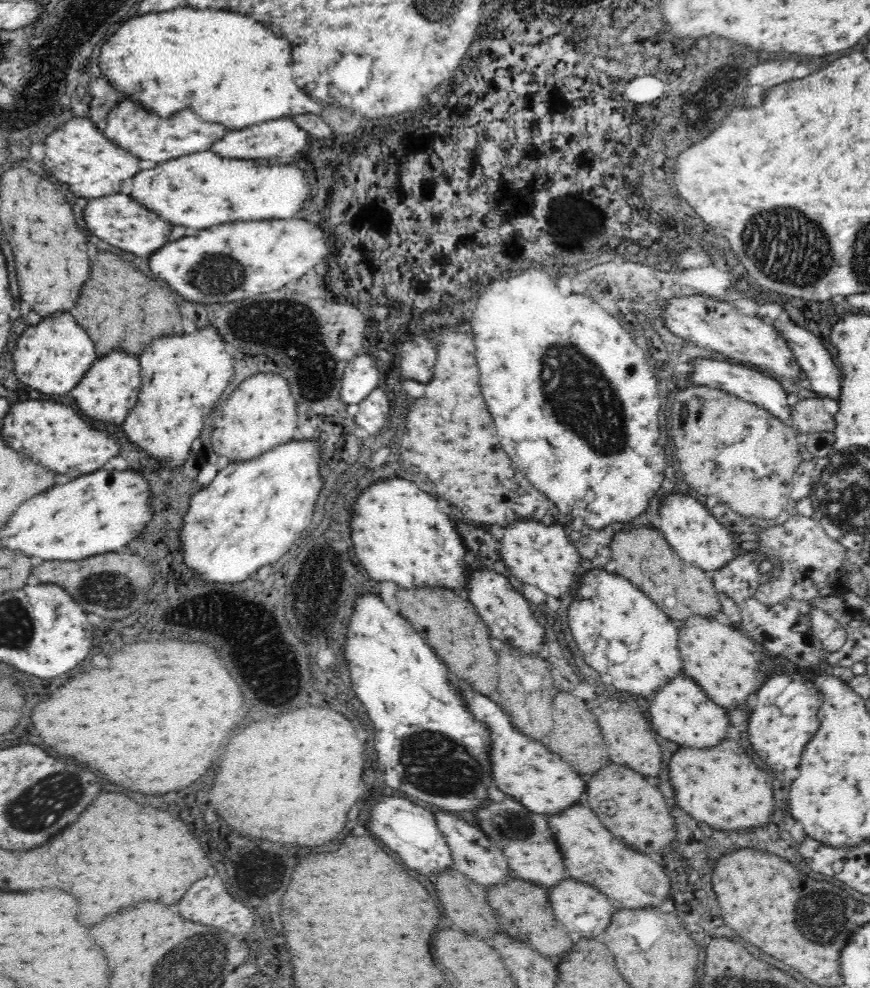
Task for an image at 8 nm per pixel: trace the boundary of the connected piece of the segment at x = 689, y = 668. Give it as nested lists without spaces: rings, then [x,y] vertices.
[[[692,618],[686,622],[686,628],[680,632],[680,654],[684,660],[684,674],[688,674],[716,706],[726,710],[744,708],[748,696],[758,692],[762,680],[766,680],[764,672],[758,674],[758,662],[764,660],[758,646],[754,646],[742,632],[730,632],[710,618]]]

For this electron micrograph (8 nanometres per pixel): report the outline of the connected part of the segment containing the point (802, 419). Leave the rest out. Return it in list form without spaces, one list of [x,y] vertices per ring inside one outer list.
[[[822,397],[800,399],[790,414],[787,424],[794,425],[804,434],[834,431],[836,419],[826,410]]]

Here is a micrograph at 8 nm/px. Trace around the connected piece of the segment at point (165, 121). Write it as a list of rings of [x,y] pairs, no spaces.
[[[124,98],[118,102],[108,114],[106,136],[118,146],[130,150],[134,156],[142,160],[168,160],[184,154],[194,154],[198,150],[210,150],[212,144],[226,134],[226,128],[220,124],[208,124],[200,120],[194,112],[182,110],[172,114],[172,118],[160,118],[150,110],[144,110],[138,102]]]

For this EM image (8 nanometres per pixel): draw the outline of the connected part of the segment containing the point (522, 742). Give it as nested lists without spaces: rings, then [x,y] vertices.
[[[462,687],[462,695],[466,700],[468,708],[476,714],[476,718],[488,722],[492,728],[492,740],[494,740],[494,750],[492,750],[492,770],[494,770],[494,780],[498,789],[510,798],[518,800],[522,806],[528,806],[528,812],[538,812],[544,816],[556,816],[570,806],[578,804],[582,794],[586,792],[586,782],[558,756],[548,752],[542,744],[518,734],[510,718],[502,714],[488,698],[484,696],[474,696],[474,692],[466,692]]]

